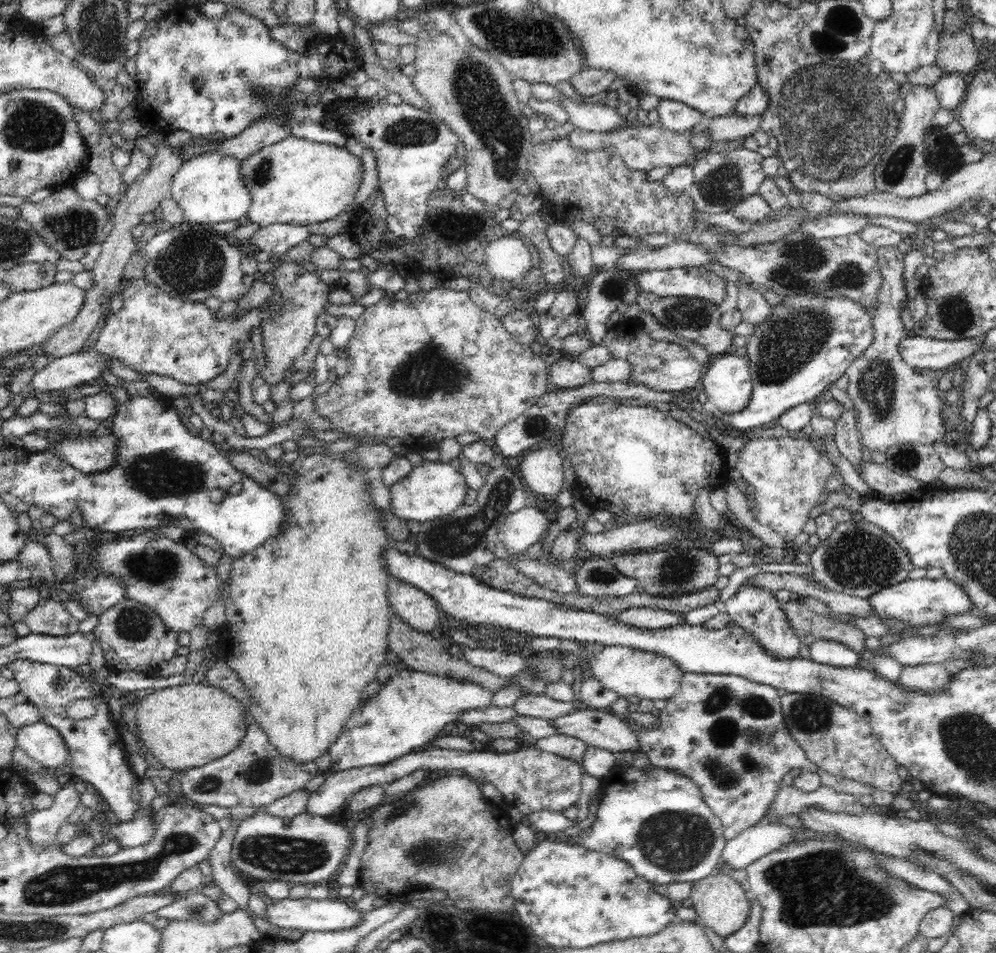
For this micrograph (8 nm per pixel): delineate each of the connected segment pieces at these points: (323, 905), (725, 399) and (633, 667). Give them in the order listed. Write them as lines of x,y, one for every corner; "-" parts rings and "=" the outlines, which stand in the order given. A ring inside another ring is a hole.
285,898
279,901
269,901
266,907
267,921
278,926
282,931
286,929
300,930
300,932
330,932
355,927
363,917
363,913
356,911
349,901
342,898
327,898
321,900
=
732,351
711,357
702,377
703,391
720,412
740,412
748,406
753,392
748,357
=
622,646
603,647
590,660
589,665
591,677
598,680
604,688
612,689
625,698
636,695
652,701
667,701
672,698
680,688
681,676
684,673
678,665
666,657

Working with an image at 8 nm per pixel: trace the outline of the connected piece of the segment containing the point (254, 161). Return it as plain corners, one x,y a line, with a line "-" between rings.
296,136
266,146
243,161
240,175
252,197
245,216
262,227
269,224
312,226
334,218
354,202
364,173
362,161
345,147
314,143

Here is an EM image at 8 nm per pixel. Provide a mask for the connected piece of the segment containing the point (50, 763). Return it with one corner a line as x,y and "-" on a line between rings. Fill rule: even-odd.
38,722
18,728
14,734
16,745
42,765
54,770
68,765
66,758
69,754
64,738
52,726

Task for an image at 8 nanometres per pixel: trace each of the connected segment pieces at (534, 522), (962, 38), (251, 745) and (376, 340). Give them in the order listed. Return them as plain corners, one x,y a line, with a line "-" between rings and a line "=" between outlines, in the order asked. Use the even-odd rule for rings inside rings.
538,506
524,507
513,512
499,524
498,536
512,554
529,550
547,534
548,521
=
968,30
950,34
943,32
935,64
944,73
971,76
978,69
978,53
=
254,722
246,728
246,736
230,754
220,760
210,761
198,768
181,771
180,786
185,800
193,804
214,804
222,808
268,806
274,800
304,789
318,772
315,761
298,763
282,754
270,743
270,739
=
438,286
431,288
429,291
421,291
419,297
413,302
405,300
396,300
393,298
383,297
378,303
369,305
364,312
355,320
354,335
349,339
349,342
343,352
347,353
347,370
344,376
336,377
336,380
330,383
330,390
326,394
318,397
314,403
315,411
322,418
330,420
330,424
334,426
334,431
348,436
364,436
370,439
371,437
386,437
386,438
408,438
408,436
424,436
430,441
436,442
455,438
465,432
476,434
482,441
491,442
495,434
507,422
516,420
518,416
524,414
530,406
534,406
542,396
545,396
549,391
551,384
548,378
548,363
540,354
536,354
529,346
516,342
508,332
500,319
497,319
492,313
480,308
478,304
470,298
469,291
458,291
-
466,342
474,342
477,344
478,351
472,356
464,355
464,344

